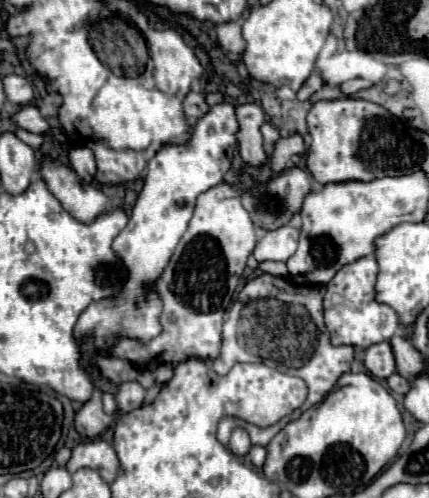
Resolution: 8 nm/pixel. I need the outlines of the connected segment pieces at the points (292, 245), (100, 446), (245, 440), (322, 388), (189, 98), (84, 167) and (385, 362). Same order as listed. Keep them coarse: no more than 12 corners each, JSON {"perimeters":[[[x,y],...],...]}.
{"perimeters":[[[298,229],[266,231],[254,247],[256,261],[288,261]],[[102,439],[78,443],[64,467],[98,471],[104,481],[114,481],[118,457]],[[232,431],[228,447],[236,455],[246,455],[252,447],[248,431]],[[268,273],[226,311],[212,371],[262,361],[320,403],[352,371],[332,347],[324,285]],[[202,93],[184,97],[184,115],[190,123],[210,107]],[[88,147],[68,151],[70,167],[82,181],[96,175],[94,153]],[[388,341],[366,349],[364,367],[376,379],[396,371]]]}

